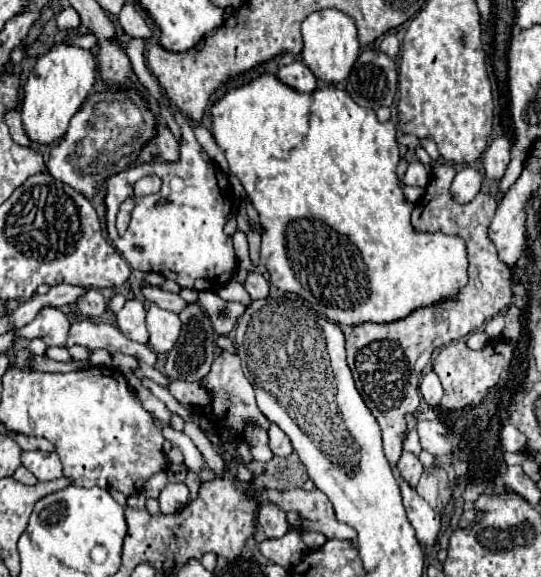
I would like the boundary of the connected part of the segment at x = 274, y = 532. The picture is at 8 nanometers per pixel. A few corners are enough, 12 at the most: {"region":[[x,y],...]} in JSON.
{"region":[[275,505],[259,509],[259,525],[267,539],[289,531],[285,513]]}

